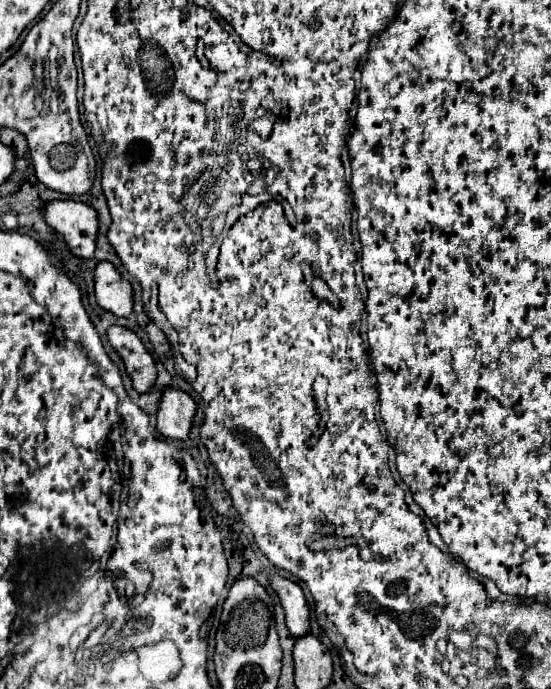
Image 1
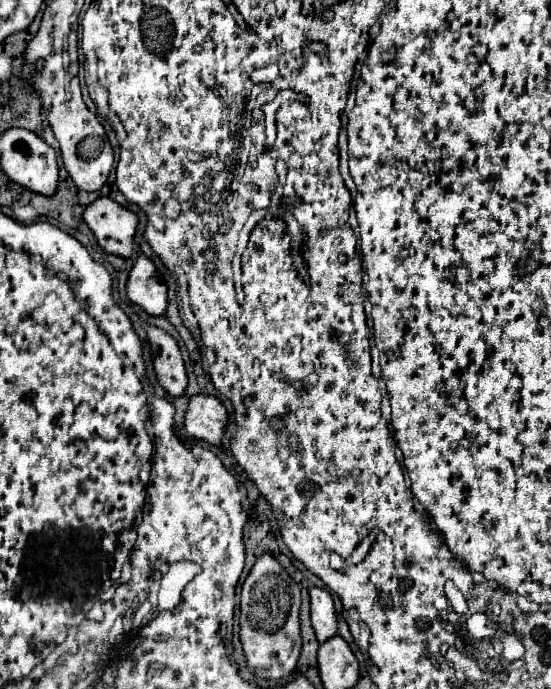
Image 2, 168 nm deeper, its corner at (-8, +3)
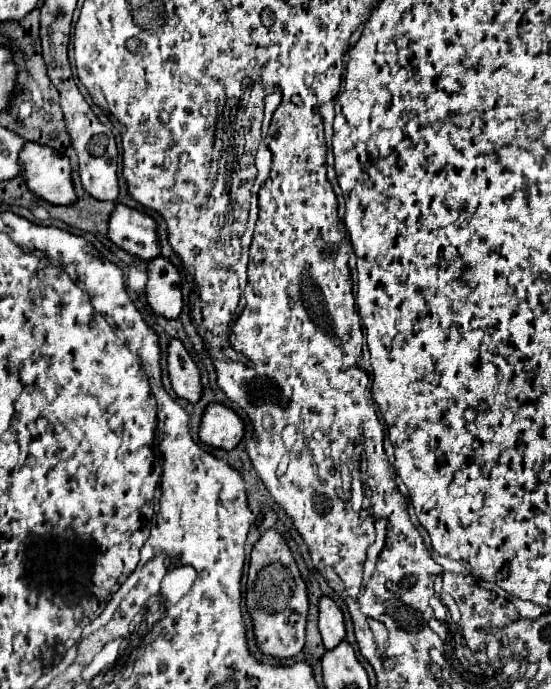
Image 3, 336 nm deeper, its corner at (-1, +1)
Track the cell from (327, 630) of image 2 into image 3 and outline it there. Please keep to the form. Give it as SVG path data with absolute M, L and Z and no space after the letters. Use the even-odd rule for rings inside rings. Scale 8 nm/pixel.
M330 597L320 599L318 627L320 627L326 649L334 649L346 637L346 625L344 625L342 609Z

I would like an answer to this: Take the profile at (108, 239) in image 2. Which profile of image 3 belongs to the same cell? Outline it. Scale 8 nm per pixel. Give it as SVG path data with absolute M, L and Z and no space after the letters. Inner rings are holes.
M116 203L116 209L110 217L108 237L112 243L124 251L138 255L140 259L156 259L160 255L158 243L158 225L156 221L136 209L130 209L122 203Z

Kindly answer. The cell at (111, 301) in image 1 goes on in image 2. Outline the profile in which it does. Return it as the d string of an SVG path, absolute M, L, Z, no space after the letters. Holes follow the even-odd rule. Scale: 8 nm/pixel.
M139 255L139 259L133 263L125 289L127 289L127 299L139 305L149 315L165 313L167 289L159 281L155 265L145 255Z

